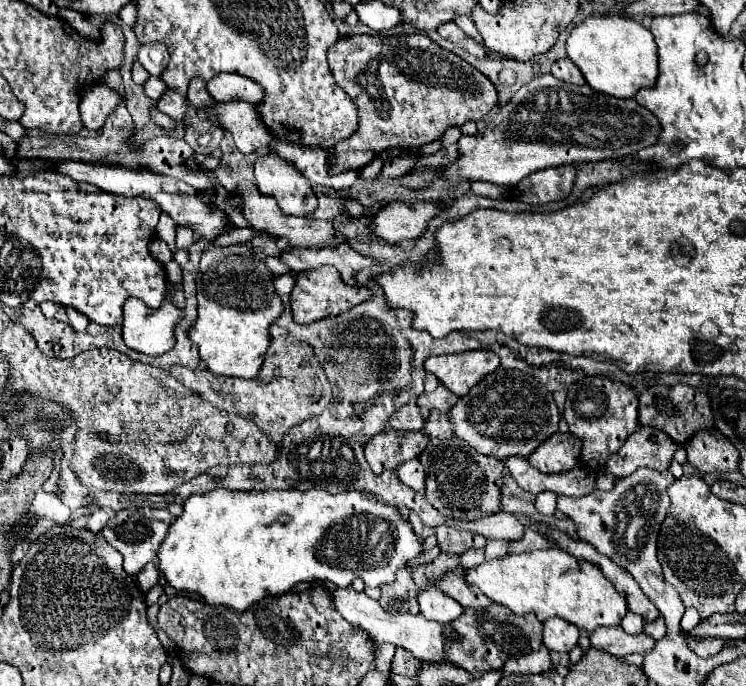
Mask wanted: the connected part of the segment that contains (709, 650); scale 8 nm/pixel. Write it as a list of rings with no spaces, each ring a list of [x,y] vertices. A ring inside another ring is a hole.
[[[696,636],[686,638],[686,640],[688,640],[686,644],[690,646],[690,650],[694,650],[698,656],[704,656],[704,658],[718,654],[730,642],[726,638],[704,638],[704,642],[696,642]]]

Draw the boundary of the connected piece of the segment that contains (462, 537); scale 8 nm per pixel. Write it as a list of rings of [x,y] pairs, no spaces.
[[[444,524],[436,528],[436,538],[438,538],[438,548],[450,556],[460,556],[470,548],[484,548],[486,546],[484,536],[470,534],[466,530],[456,530],[456,528],[450,528]]]

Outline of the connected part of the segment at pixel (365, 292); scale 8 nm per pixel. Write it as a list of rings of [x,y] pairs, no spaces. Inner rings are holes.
[[[322,266],[322,268],[306,270],[306,272],[298,274],[296,286],[290,294],[290,304],[292,304],[294,320],[298,324],[310,324],[310,322],[318,322],[322,318],[330,318],[334,314],[342,314],[342,312],[350,310],[352,306],[356,306],[358,302],[364,302],[370,296],[372,296],[372,292],[368,288],[354,288],[354,286],[344,284],[340,272],[334,266]]]

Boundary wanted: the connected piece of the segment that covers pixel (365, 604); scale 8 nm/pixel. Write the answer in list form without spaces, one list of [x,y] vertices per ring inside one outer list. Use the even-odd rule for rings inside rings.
[[[352,586],[336,588],[336,590],[332,590],[332,596],[334,596],[336,610],[348,622],[352,622],[354,626],[362,626],[376,644],[392,642],[396,646],[402,646],[402,648],[410,650],[422,662],[442,662],[444,660],[444,652],[442,652],[444,630],[446,630],[444,624],[430,622],[430,620],[422,618],[422,614],[418,614],[418,616],[412,616],[412,614],[390,614],[390,612],[382,610],[382,606],[376,600],[372,600],[364,592],[356,592]]]

